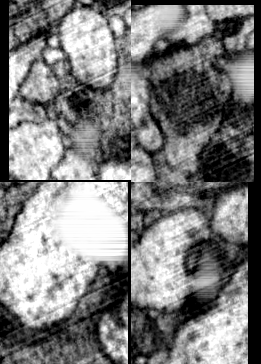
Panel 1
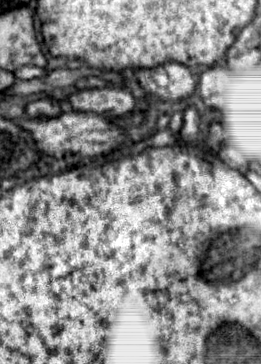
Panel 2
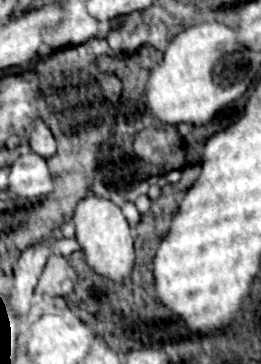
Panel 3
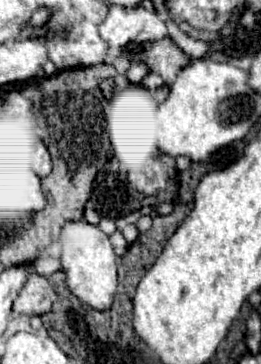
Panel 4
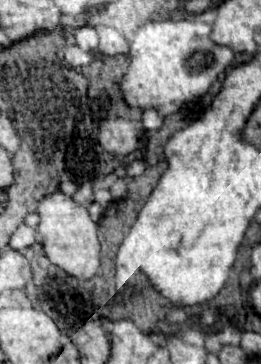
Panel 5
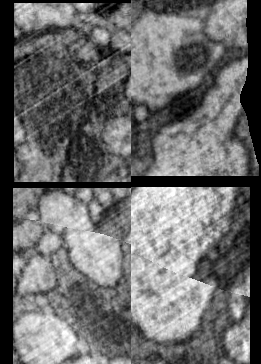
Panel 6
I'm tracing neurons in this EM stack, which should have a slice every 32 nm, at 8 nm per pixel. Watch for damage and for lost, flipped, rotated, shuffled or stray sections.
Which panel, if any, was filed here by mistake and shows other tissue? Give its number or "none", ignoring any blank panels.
2

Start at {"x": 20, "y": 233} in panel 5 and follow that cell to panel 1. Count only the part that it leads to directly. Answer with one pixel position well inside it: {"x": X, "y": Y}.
{"x": 51, "y": 56}

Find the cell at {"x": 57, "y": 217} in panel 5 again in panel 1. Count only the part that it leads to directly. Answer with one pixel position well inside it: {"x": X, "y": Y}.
{"x": 84, "y": 33}

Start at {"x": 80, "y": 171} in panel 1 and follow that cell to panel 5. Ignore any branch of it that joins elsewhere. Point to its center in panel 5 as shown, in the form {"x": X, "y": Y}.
{"x": 90, "y": 339}

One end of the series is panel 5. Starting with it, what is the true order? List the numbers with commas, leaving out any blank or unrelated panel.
5, 6, 4, 3, 1

